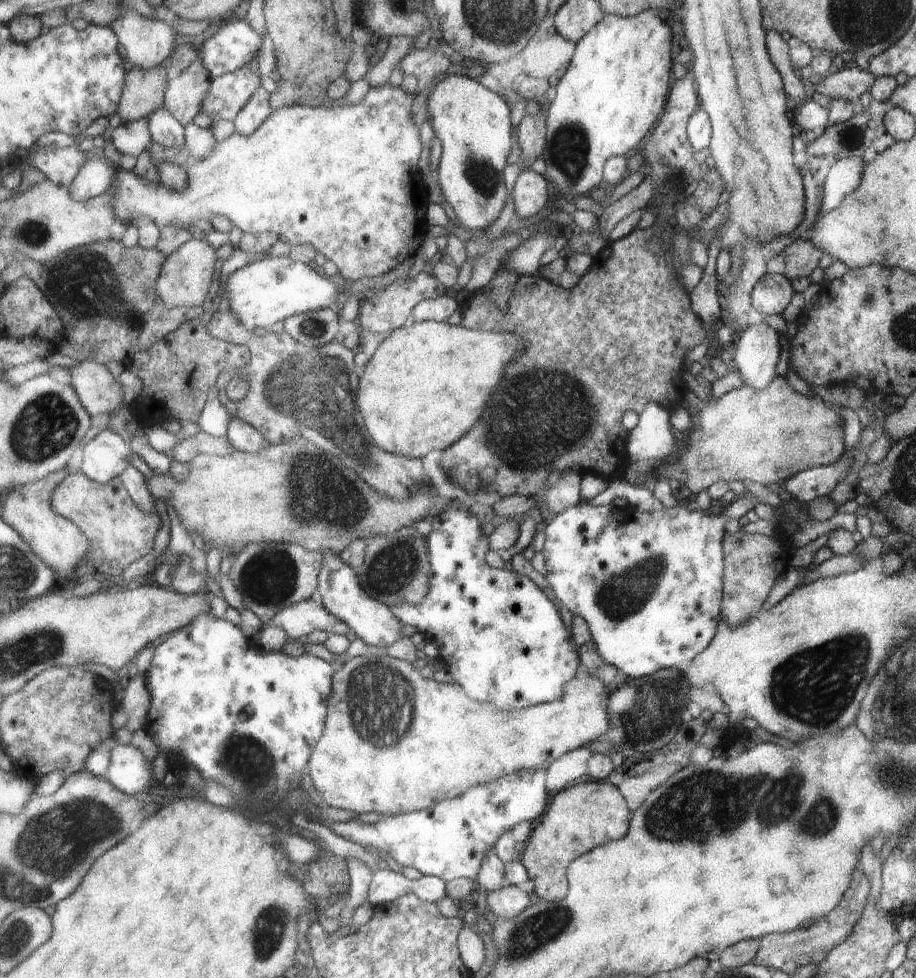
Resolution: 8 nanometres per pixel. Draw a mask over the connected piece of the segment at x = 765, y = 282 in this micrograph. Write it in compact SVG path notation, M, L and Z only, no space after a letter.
M766 273L752 289L752 306L764 317L781 314L794 296L790 278L779 273Z

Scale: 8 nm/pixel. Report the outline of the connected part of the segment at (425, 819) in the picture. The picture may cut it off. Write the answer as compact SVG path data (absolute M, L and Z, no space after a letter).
M527 770L500 777L496 781L490 781L483 785L474 785L465 793L453 799L444 799L428 809L422 809L416 814L404 813L388 815L374 824L364 824L354 819L347 823L332 823L326 825L335 834L345 837L347 840L360 844L367 849L377 848L378 852L388 853L400 866L416 868L424 875L434 875L445 883L454 879L468 878L476 881L479 871L482 870L484 858L494 847L495 842L505 832L512 829L514 824L526 820L532 822L538 814L542 814L546 806L546 789L544 778L547 778L546 770Z

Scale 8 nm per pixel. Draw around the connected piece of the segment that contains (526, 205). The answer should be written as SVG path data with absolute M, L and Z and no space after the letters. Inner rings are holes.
M526 168L519 174L512 194L516 216L522 219L532 218L548 202L548 184L542 175Z

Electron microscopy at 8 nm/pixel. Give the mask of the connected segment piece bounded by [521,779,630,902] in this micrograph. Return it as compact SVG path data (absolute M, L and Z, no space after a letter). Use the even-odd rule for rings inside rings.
M591 779L568 787L552 798L539 825L532 829L521 859L528 878L534 882L533 892L540 900L556 902L566 899L566 892L570 890L567 880L570 864L584 852L627 835L630 810L624 799L616 785Z

